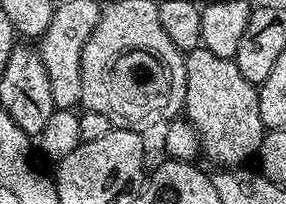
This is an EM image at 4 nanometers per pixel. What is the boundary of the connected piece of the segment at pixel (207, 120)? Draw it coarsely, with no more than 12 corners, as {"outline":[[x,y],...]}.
{"outline":[[206,49],[186,64],[183,117],[216,168],[266,133],[258,92]]}

